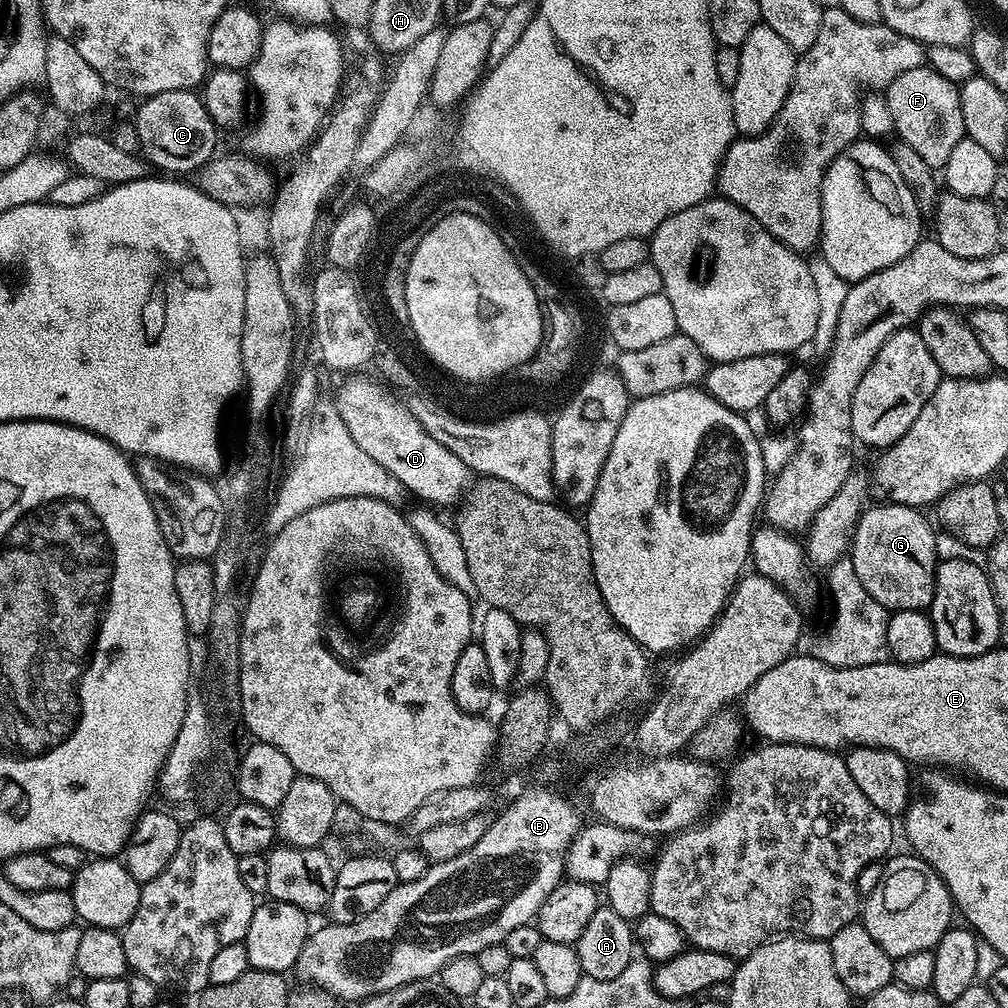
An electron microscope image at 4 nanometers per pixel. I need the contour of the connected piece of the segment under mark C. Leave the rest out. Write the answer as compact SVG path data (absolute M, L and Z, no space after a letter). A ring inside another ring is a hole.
M166 90L141 99L139 104L140 109L134 113L134 119L140 152L153 169L161 168L164 174L195 173L217 155L218 125L212 121L203 99L195 91Z

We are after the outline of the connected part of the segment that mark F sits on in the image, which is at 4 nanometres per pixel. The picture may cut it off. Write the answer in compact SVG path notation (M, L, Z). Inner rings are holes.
M921 66L906 70L906 74L898 74L886 89L886 99L890 114L894 114L895 135L900 135L897 137L903 143L914 146L926 166L933 170L943 169L946 158L950 158L950 150L965 139L957 85L942 78L932 68Z

